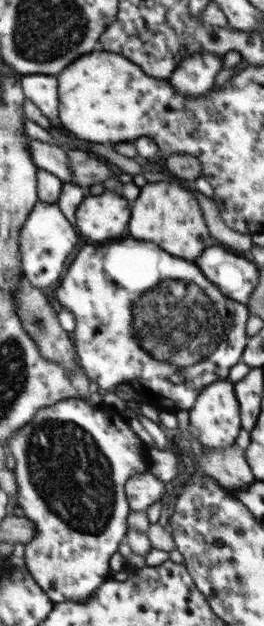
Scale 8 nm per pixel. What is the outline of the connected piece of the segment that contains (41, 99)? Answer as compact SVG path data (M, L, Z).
M31 74L23 76L25 98L29 98L46 118L59 116L58 83L55 75Z

